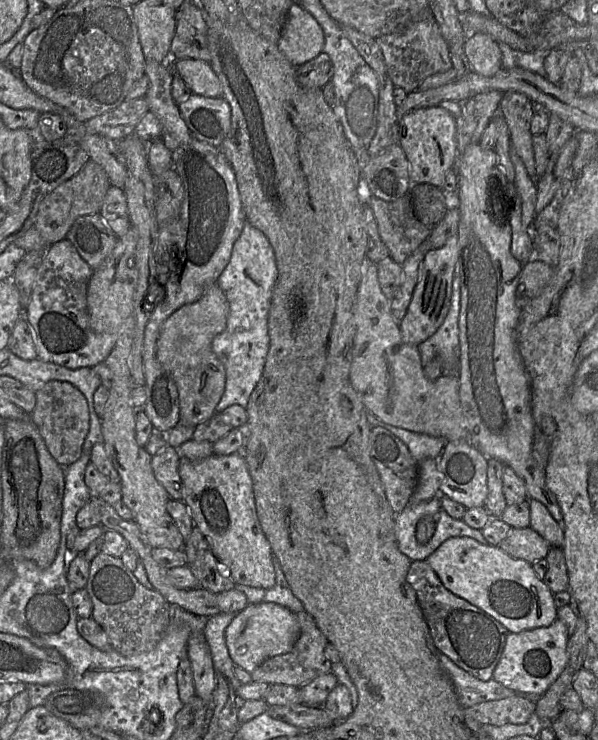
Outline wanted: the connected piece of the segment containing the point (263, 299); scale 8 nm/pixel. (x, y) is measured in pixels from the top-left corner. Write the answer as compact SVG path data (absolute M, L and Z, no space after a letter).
M246 221L230 260L217 279L229 304L226 328L212 340L212 350L226 373L225 390L216 406L218 413L234 404L245 408L262 376L269 350L268 316L277 277L273 247L263 232Z

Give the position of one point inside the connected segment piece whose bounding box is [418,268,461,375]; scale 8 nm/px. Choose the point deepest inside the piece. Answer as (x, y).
(445, 341)

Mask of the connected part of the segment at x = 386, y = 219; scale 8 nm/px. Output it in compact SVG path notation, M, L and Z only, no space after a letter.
M410 191L392 202L376 197L369 199L378 232L388 249L389 257L402 265L421 243L426 241L432 229L416 217Z

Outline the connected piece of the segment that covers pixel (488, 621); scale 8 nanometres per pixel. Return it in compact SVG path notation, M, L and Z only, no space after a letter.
M426 560L412 561L406 580L416 593L436 648L477 679L490 680L510 632L492 616L447 590Z

